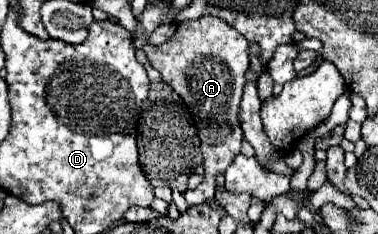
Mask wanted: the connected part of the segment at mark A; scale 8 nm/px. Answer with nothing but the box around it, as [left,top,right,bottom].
[143,17,249,207]

